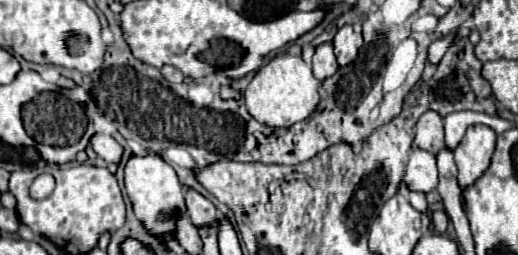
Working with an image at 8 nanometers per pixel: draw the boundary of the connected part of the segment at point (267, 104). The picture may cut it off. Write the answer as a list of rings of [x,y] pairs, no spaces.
[[[279,54],[269,64],[261,66],[255,78],[249,82],[245,90],[245,106],[249,114],[271,128],[287,128],[295,122],[305,120],[319,104],[319,86],[321,82],[313,76],[311,66],[303,62],[299,56]]]

